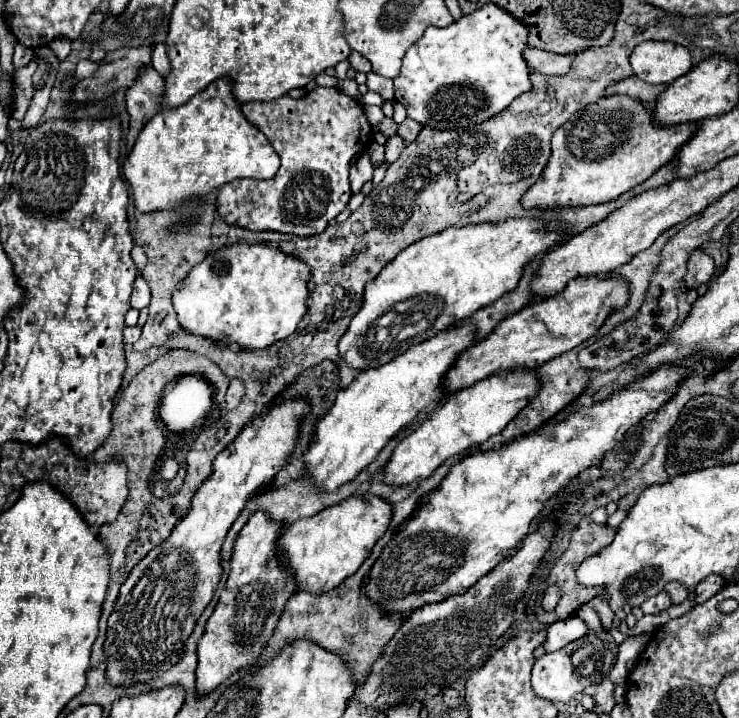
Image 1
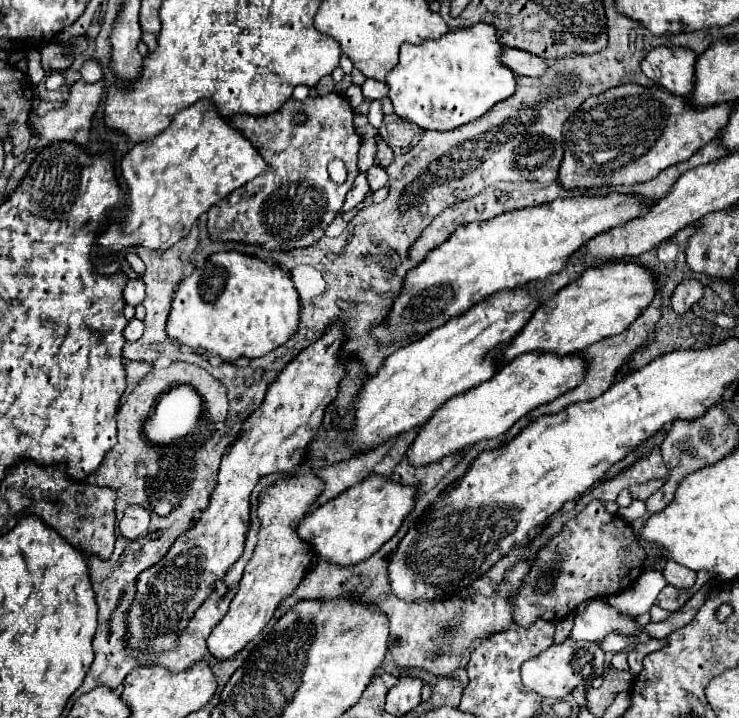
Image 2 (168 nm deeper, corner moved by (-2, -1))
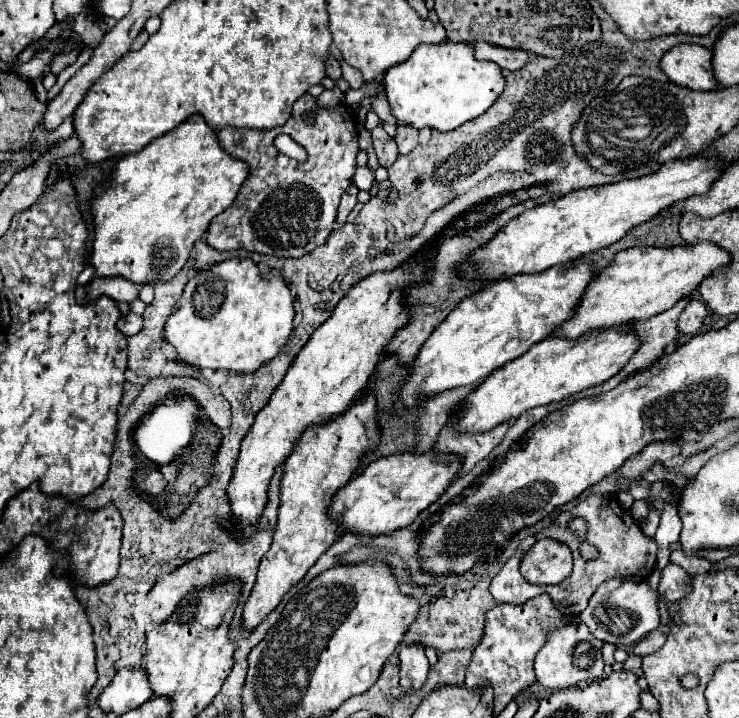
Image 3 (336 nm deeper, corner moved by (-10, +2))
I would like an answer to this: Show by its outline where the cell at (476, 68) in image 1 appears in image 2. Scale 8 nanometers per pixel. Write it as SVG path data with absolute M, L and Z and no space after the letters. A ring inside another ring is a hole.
M477 23L475 27L449 31L439 39L427 39L419 45L403 43L399 63L385 79L389 85L389 99L393 101L395 113L401 119L419 125L421 129L437 129L437 131L451 131L479 119L495 103L511 97L517 89L517 75L499 61L501 55L503 45L499 43L497 31L495 27L491 27L491 23Z

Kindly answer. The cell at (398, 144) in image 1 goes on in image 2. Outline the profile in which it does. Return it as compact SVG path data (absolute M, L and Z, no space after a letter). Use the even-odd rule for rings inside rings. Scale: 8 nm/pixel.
M383 139L377 141L377 159L379 159L379 165L391 165L393 161L393 151Z

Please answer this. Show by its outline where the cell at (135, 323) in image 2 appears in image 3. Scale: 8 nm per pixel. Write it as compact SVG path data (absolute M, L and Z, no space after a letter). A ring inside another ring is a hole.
M123 314L117 322L117 328L125 334L125 336L131 336L131 334L137 334L139 328L143 326L143 318L137 316L137 314Z

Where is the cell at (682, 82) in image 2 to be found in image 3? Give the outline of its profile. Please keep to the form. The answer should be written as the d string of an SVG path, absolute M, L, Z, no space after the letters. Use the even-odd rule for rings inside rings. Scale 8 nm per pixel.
M679 44L663 56L661 70L669 76L671 82L679 86L707 92L717 88L711 58L713 58L713 52L703 46Z

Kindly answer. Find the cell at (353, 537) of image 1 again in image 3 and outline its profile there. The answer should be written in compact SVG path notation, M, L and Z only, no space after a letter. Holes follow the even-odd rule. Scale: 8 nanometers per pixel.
M429 450L425 454L401 452L369 462L369 466L353 476L333 498L331 516L349 532L389 534L409 526L429 504L433 504L461 472L461 460L455 454Z

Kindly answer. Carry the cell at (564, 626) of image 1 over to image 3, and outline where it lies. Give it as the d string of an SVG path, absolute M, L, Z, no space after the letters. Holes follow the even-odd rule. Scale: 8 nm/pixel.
M611 578L599 584L597 590L605 590L605 594L601 592L593 594L589 606L579 614L581 622L587 624L587 628L595 638L615 646L633 646L659 626L659 608L657 608L659 594L647 582Z

